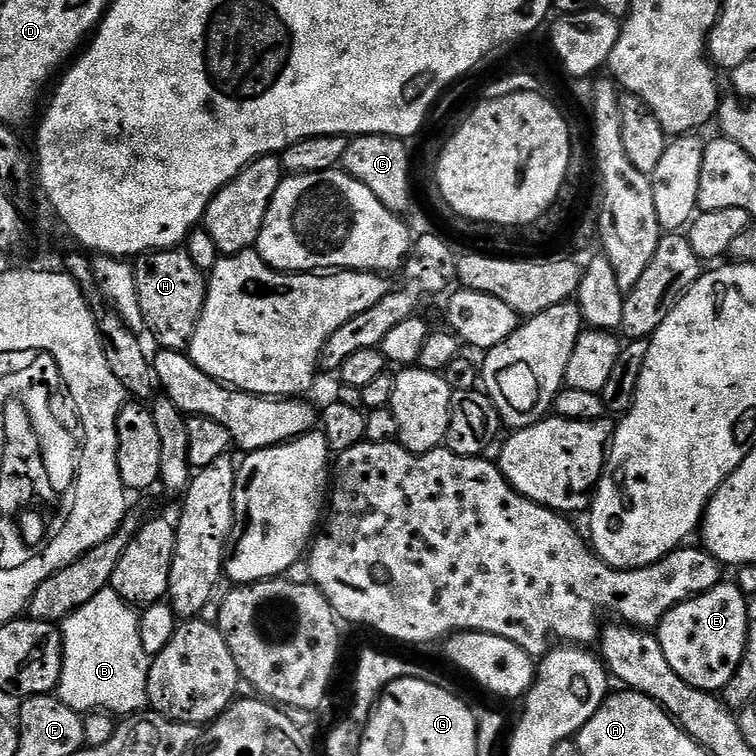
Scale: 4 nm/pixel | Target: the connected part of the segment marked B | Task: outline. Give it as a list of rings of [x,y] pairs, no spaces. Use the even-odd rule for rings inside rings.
[[[111,586],[94,594],[86,606],[62,621],[64,657],[58,699],[81,714],[111,714],[116,718],[145,711],[148,703],[150,657],[142,646],[140,612]]]

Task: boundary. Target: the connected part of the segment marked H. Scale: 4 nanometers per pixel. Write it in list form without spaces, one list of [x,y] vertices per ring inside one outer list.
[[[177,246],[143,253],[134,264],[134,282],[138,290],[138,306],[142,306],[143,327],[148,328],[161,349],[187,349],[206,302],[206,273],[194,266],[188,251]]]

